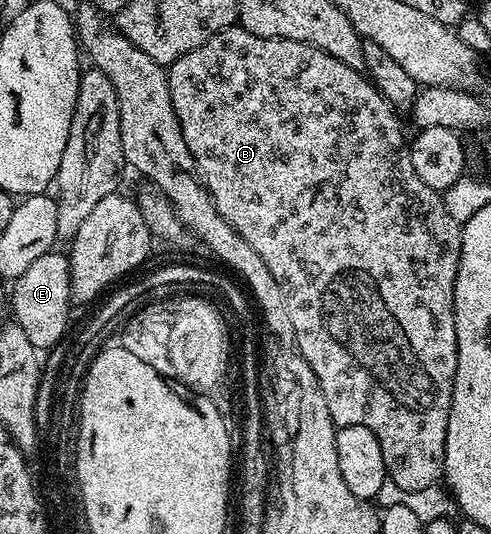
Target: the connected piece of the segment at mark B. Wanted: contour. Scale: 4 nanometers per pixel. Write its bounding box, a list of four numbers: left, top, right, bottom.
[167,25,461,491]

